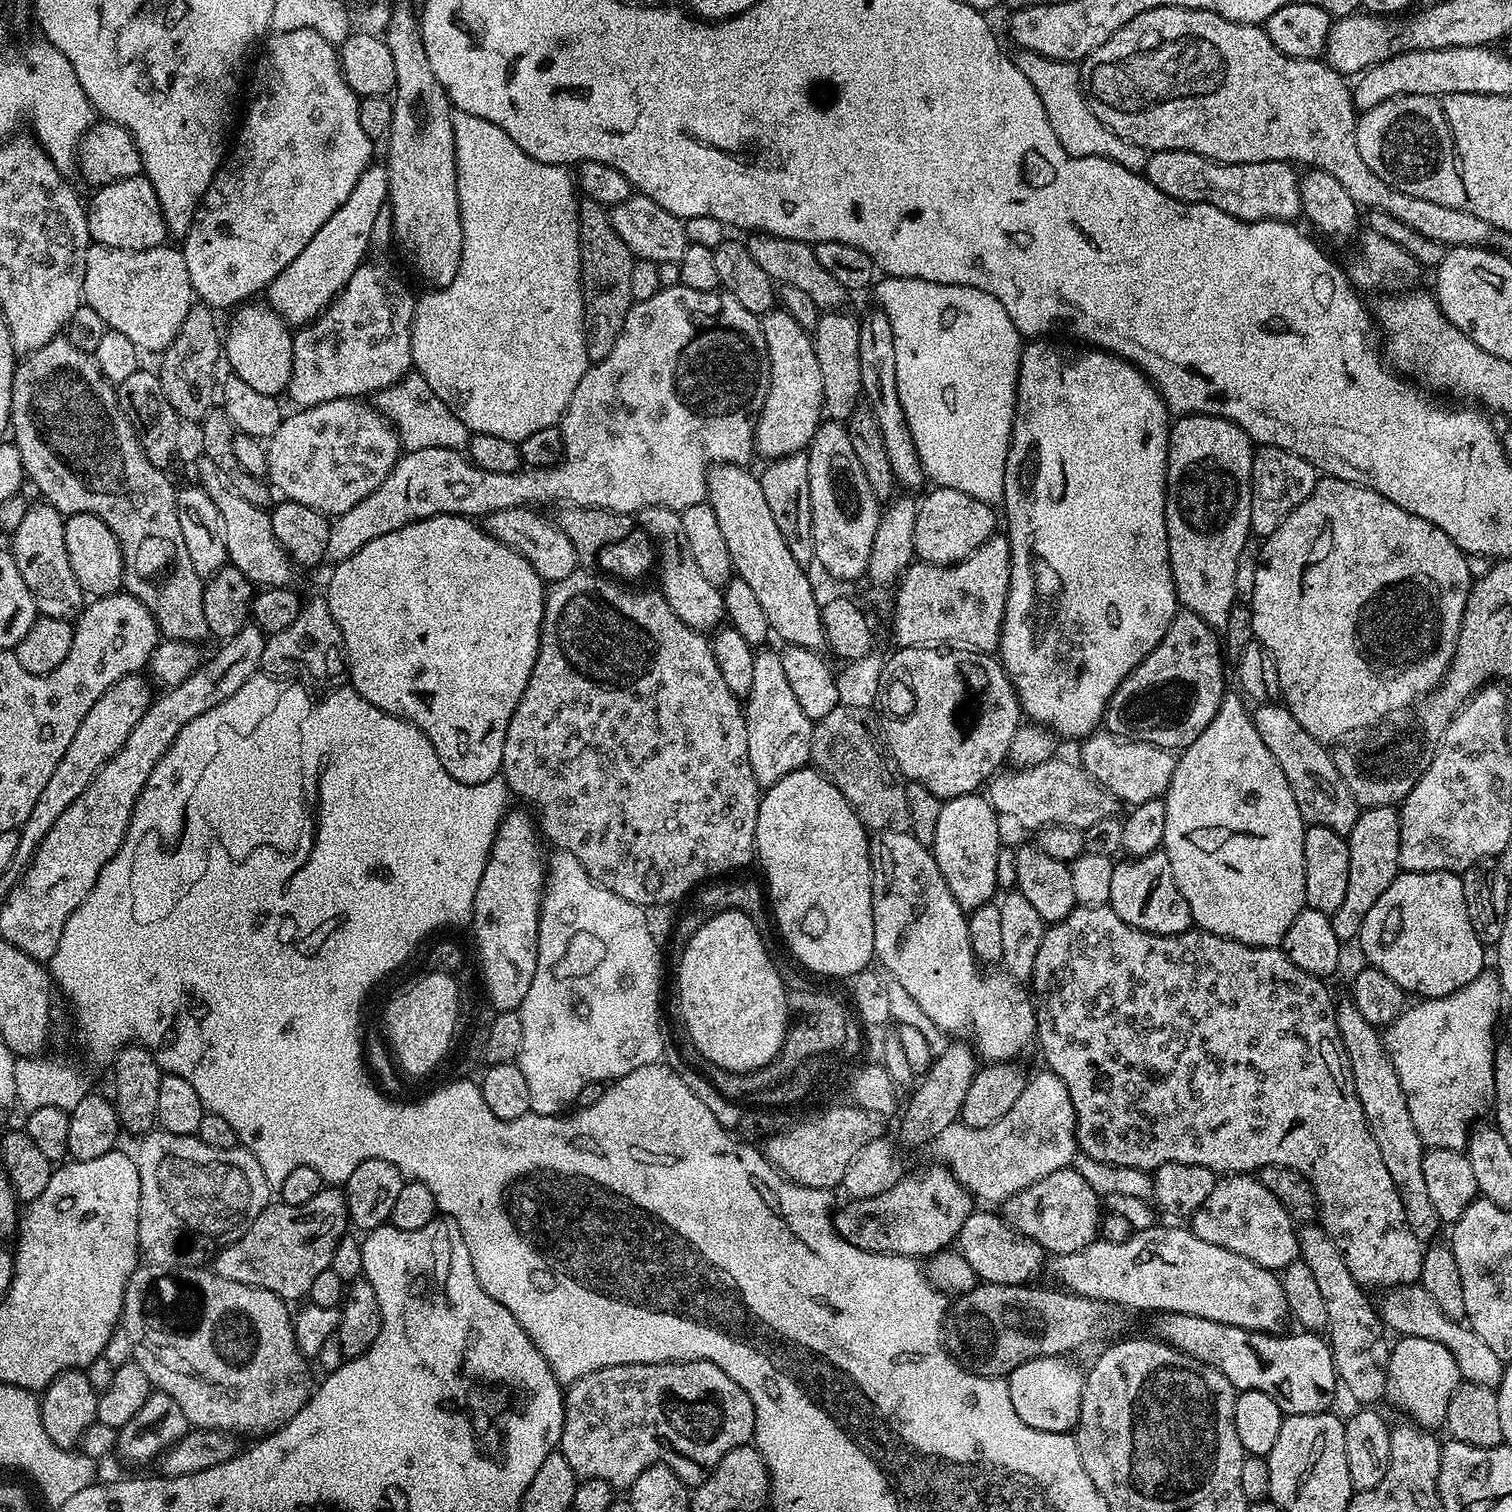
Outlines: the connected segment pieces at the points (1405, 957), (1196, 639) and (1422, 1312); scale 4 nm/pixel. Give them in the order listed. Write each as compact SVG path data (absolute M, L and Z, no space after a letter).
M1403 870L1397 872L1394 882L1390 882L1390 886L1386 886L1386 891L1382 894L1382 898L1378 898L1378 902L1374 902L1374 906L1370 906L1370 914L1366 914L1366 918L1360 927L1360 935L1358 937L1358 945L1364 951L1364 956L1371 967L1382 970L1382 974L1386 974L1386 978L1394 978L1394 982L1398 982L1398 986L1405 994L1416 995L1416 998L1442 998L1446 994L1454 994L1454 990L1458 990L1462 986L1470 983L1475 976L1485 971L1484 945L1478 938L1478 934L1474 934L1474 926L1470 926L1470 914L1466 914L1466 894L1462 890L1462 879L1454 872L1405 872Z
M1177 611L1162 642L1146 654L1144 661L1121 682L1110 698L1103 727L1127 740L1169 750L1187 748L1210 726L1224 701L1224 660L1226 656L1217 629L1211 628L1198 614Z
M1421 1283L1402 1284L1398 1288L1387 1289L1381 1296L1384 1297L1378 1300L1378 1311L1381 1321L1391 1331L1393 1328L1396 1334L1400 1336L1426 1338L1427 1340L1433 1340L1442 1346L1446 1346L1446 1350L1450 1350L1450 1354L1454 1354L1454 1362L1458 1362L1461 1381L1470 1384L1481 1384L1487 1388L1496 1388L1499 1385L1504 1373L1505 1361L1500 1360L1498 1354L1494 1354L1494 1350L1490 1350L1490 1346L1486 1346L1486 1341L1483 1338L1478 1338L1478 1334L1474 1334L1472 1328L1465 1326L1461 1321L1446 1318L1446 1314L1442 1314L1442 1310L1438 1306L1434 1306L1434 1298L1430 1298L1430 1294L1426 1294L1426 1290Z

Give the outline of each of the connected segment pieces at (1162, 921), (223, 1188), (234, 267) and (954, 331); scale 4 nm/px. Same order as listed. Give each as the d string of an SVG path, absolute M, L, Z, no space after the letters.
M1157 850L1149 856L1137 856L1125 859L1125 861L1125 864L1122 862L1114 863L1114 875L1110 882L1108 904L1114 910L1114 914L1118 914L1118 918L1122 918L1122 922L1126 922L1138 930L1146 930L1150 934L1177 936L1189 931L1193 927L1190 906L1186 906L1186 898L1182 898L1182 894L1174 882L1174 870L1170 870L1168 855L1162 850Z
M153 1130L143 1137L139 1142L140 1153L134 1156L140 1175L140 1213L138 1214L138 1242L140 1243L141 1257L149 1264L155 1264L157 1268L165 1270L176 1270L181 1266L200 1266L205 1263L204 1259L211 1257L213 1253L224 1247L225 1244L231 1244L232 1241L242 1238L246 1234L248 1227L262 1214L262 1210L267 1208L270 1203L270 1189L266 1174L262 1174L262 1166L253 1158L252 1153L243 1146L237 1146L230 1150L214 1150L214 1146L206 1146L195 1136L179 1136L170 1134L163 1130Z
M286 30L269 35L267 40L268 45L265 46L264 53L261 54L260 61L256 64L256 77L252 80L252 101L248 104L244 125L241 126L237 136L235 133L234 143L231 145L224 163L220 165L216 177L210 182L206 194L201 198L190 230L182 238L186 270L190 270L190 282L195 299L207 304L213 310L235 309L237 306L251 301L255 297L252 296L255 292L263 293L268 284L274 282L274 278L278 278L278 274L282 274L282 270L286 270L286 266L290 266L290 262L294 262L294 258L298 258L298 254L302 254L306 242L310 242L310 238L314 238L314 234L318 234L318 230L322 230L322 226L326 226L330 214L334 214L334 210L338 210L338 206L342 206L342 202L346 202L346 198L350 198L350 190L354 190L354 186L358 186L358 178L362 178L362 174L374 160L374 156L372 156L374 141L366 138L366 134L358 122L360 96L352 91L343 76L337 45L326 42L326 38L322 38L322 34L318 34L314 30Z
M880 278L875 281L874 293L879 311L890 318L890 330L894 330L894 366L898 370L898 396L902 402L902 410L906 414L906 422L912 431L914 446L924 467L925 477L933 485L942 488L962 490L962 494L970 494L970 498L978 498L982 502L995 505L1004 498L1004 475L1006 474L1006 458L1008 447L1012 441L1012 423L1016 413L1016 376L1020 373L1020 350L1022 337L1010 322L1010 314L990 294L970 286L954 286L953 284L939 284L925 280L911 280L910 278Z

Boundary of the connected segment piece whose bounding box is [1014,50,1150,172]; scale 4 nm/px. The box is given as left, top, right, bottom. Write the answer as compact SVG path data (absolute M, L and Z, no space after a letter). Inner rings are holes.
M1023 50L1017 51L1014 59L1018 70L1022 70L1026 78L1030 78L1030 86L1034 86L1038 98L1042 98L1042 110L1046 110L1046 118L1050 118L1054 135L1071 156L1101 156L1126 166L1131 172L1140 172L1143 169L1150 155L1148 149L1131 144L1129 140L1122 139L1104 127L1103 122L1090 110L1084 88L1080 84L1080 69L1073 61L1055 60Z

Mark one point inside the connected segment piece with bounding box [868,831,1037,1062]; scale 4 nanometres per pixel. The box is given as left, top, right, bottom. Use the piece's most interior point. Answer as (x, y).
(921, 935)

